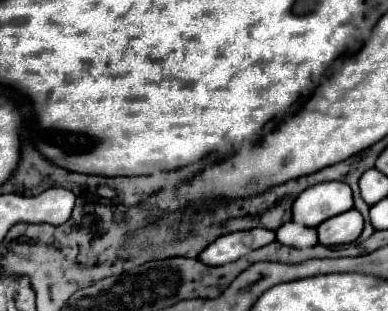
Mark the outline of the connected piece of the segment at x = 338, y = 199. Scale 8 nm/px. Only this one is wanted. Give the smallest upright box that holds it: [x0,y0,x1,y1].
[293,181,353,227]

